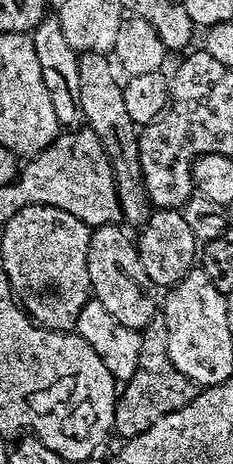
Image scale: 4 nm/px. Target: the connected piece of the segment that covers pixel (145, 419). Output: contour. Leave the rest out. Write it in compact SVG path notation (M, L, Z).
M155 316L140 333L140 364L132 380L128 380L121 387L116 398L117 411L113 429L117 432L119 430L126 440L147 430L157 418L188 405L200 393L199 387L195 386L192 380L188 380L188 376L184 376L184 372L180 372L168 356L165 317Z

